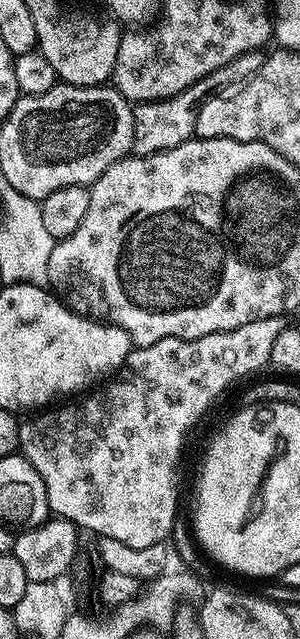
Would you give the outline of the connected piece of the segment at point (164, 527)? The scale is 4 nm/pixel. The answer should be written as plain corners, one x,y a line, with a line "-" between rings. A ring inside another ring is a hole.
270,317
245,323
245,327
233,331
188,341
166,337
152,345
132,348
122,369
102,387
28,416
31,418
19,426
18,452
34,467
37,475
41,475
51,513
73,522
80,530
88,529
96,538
117,539
128,547
153,547
153,543
167,541
179,509
175,464
187,432
234,381
257,372
270,362
273,343
283,328
283,317

